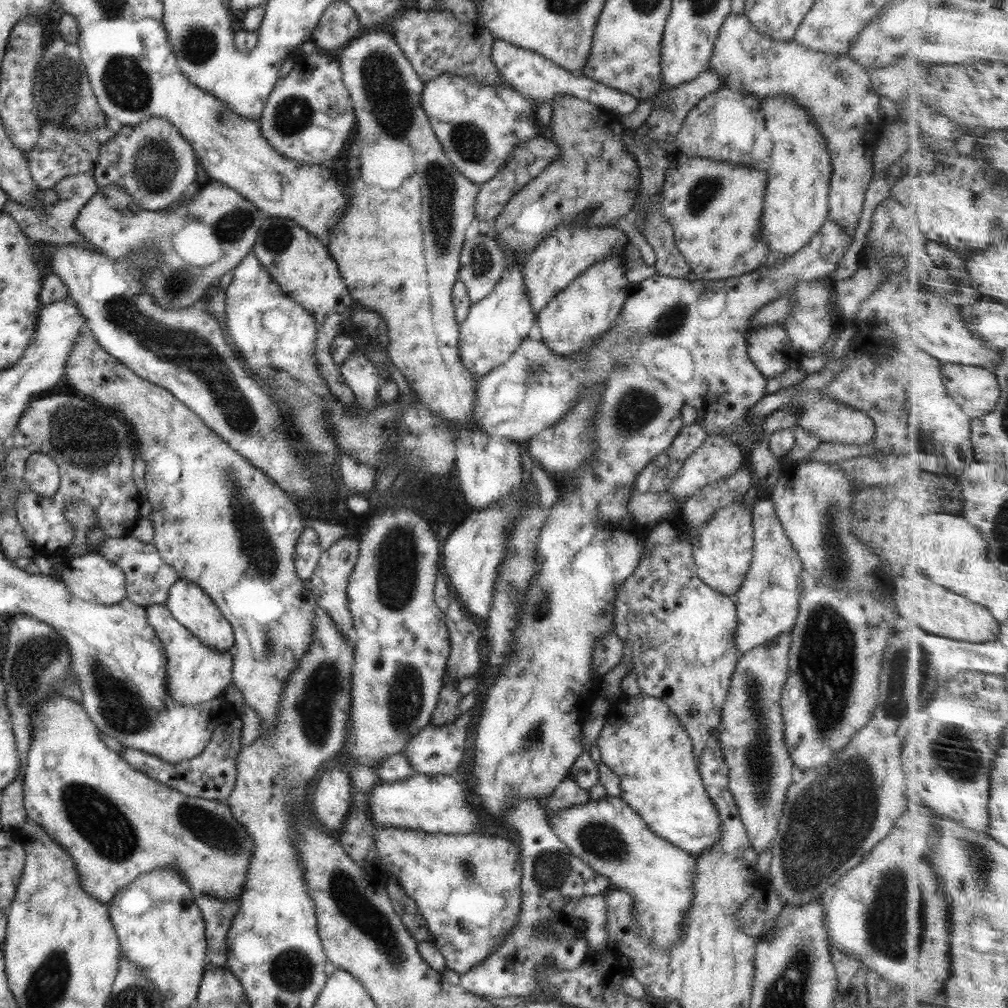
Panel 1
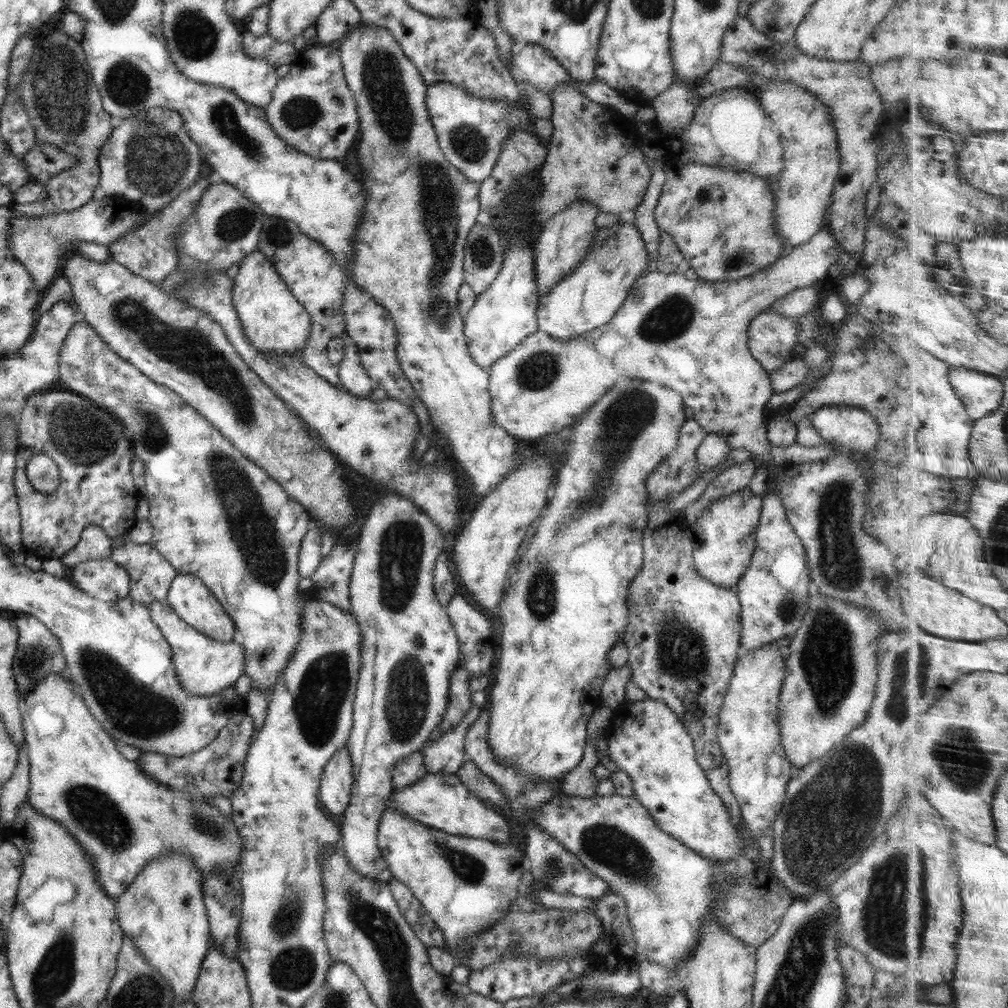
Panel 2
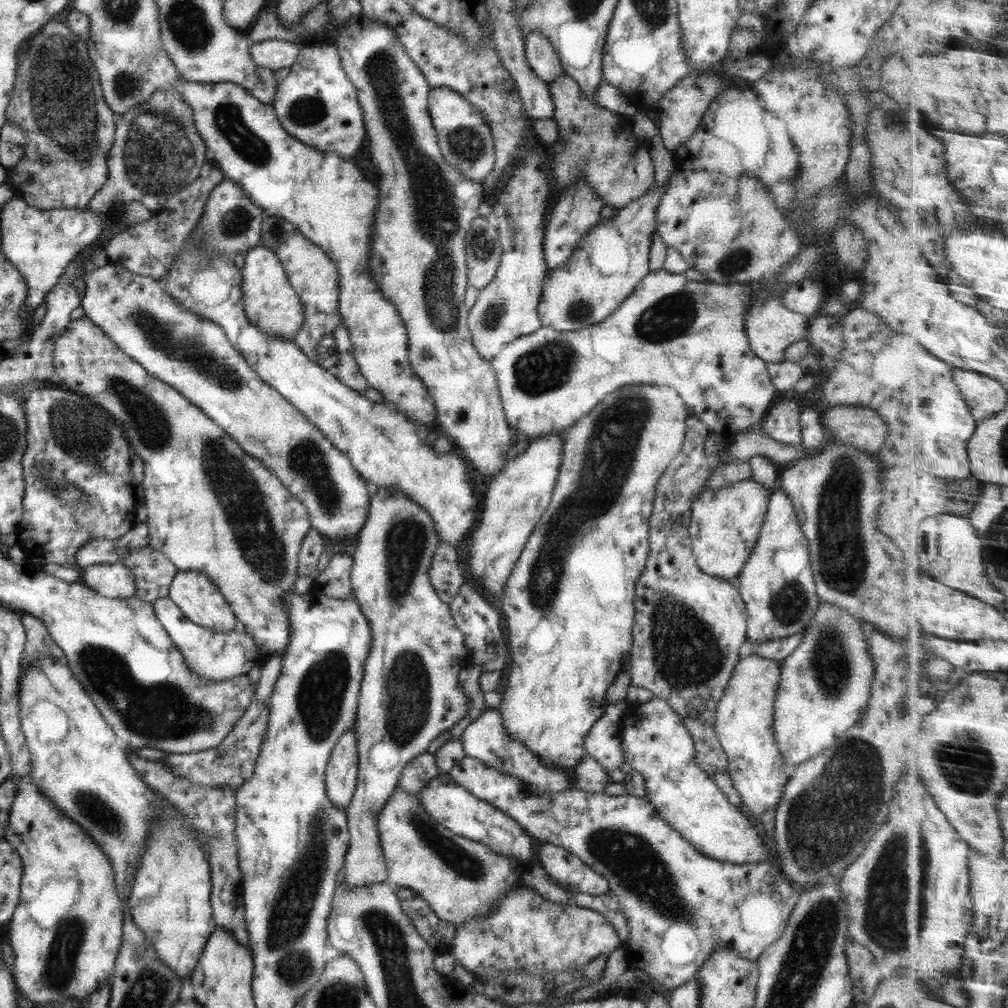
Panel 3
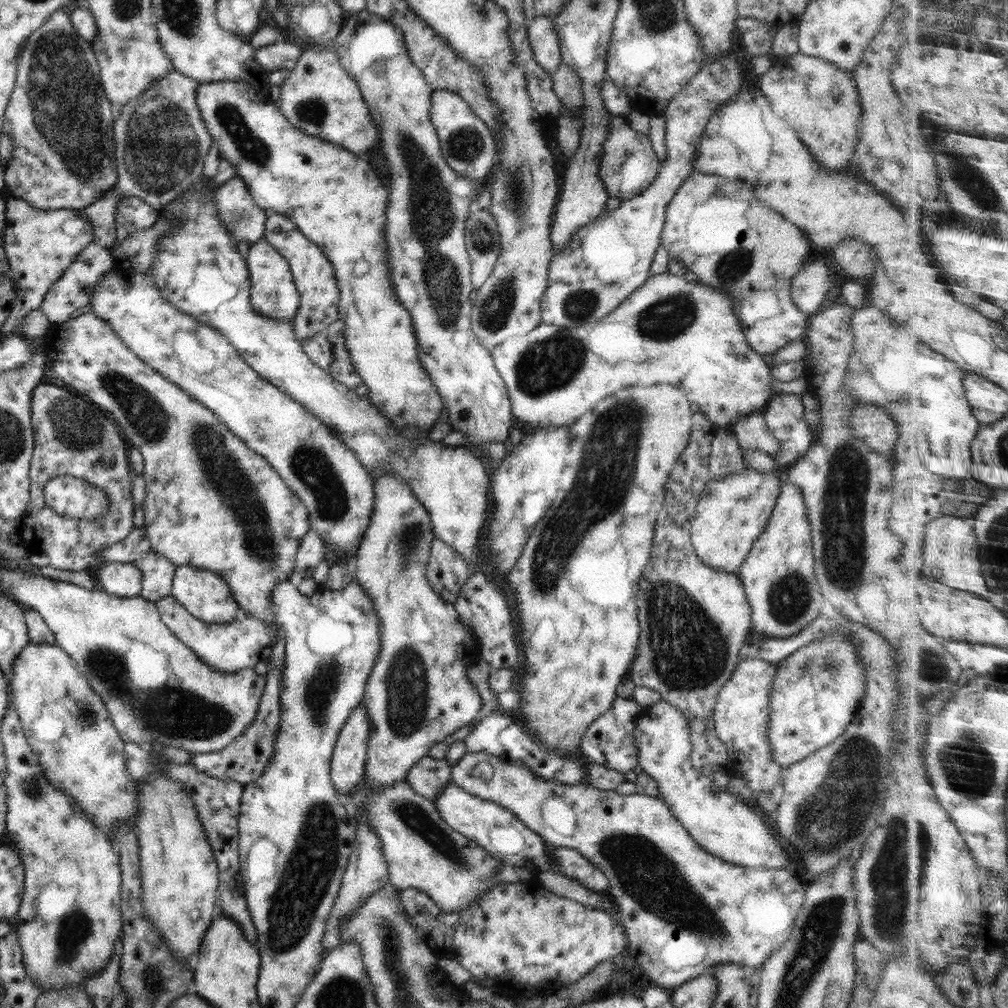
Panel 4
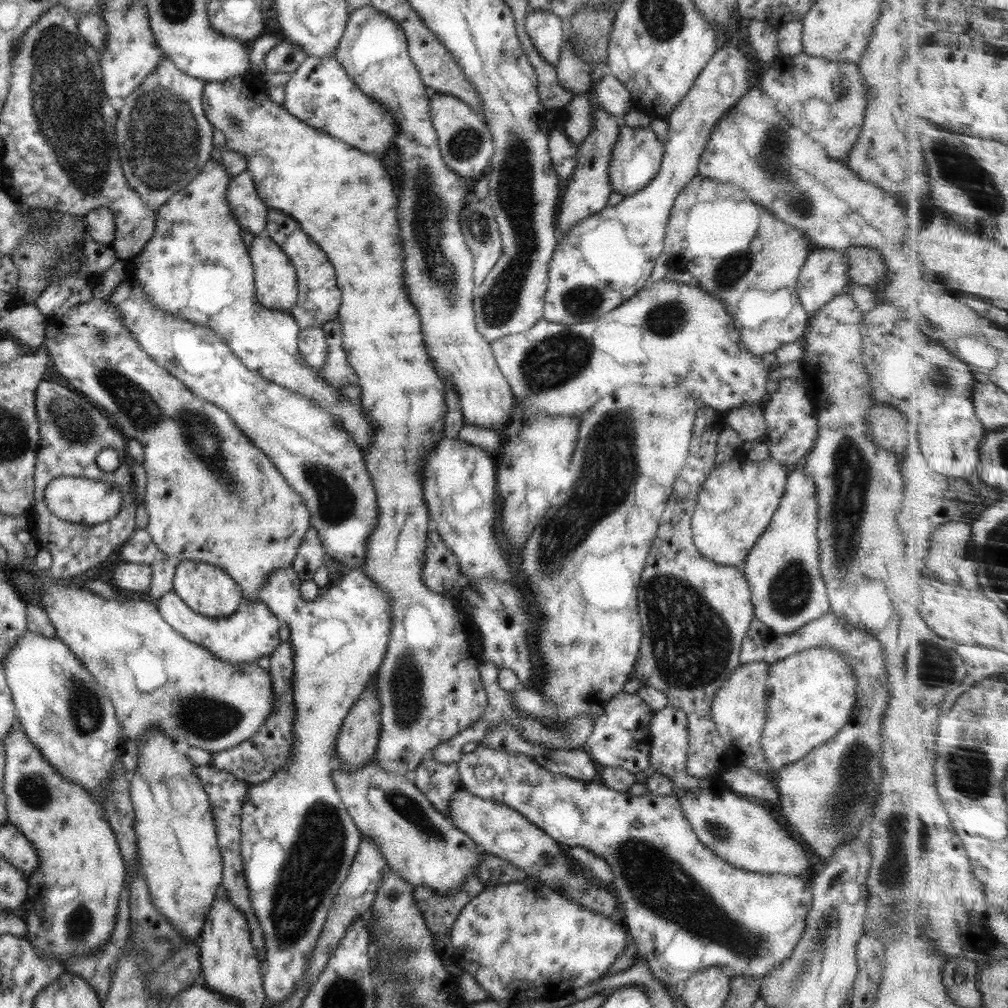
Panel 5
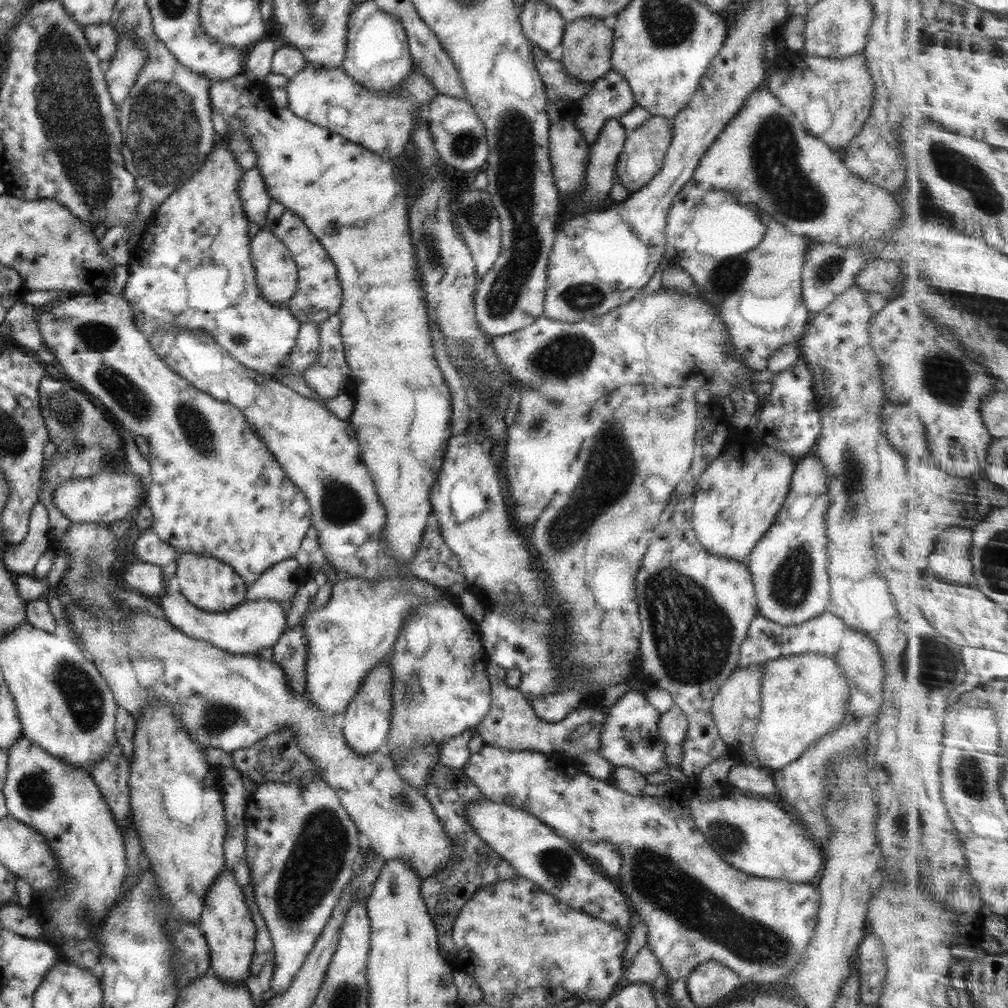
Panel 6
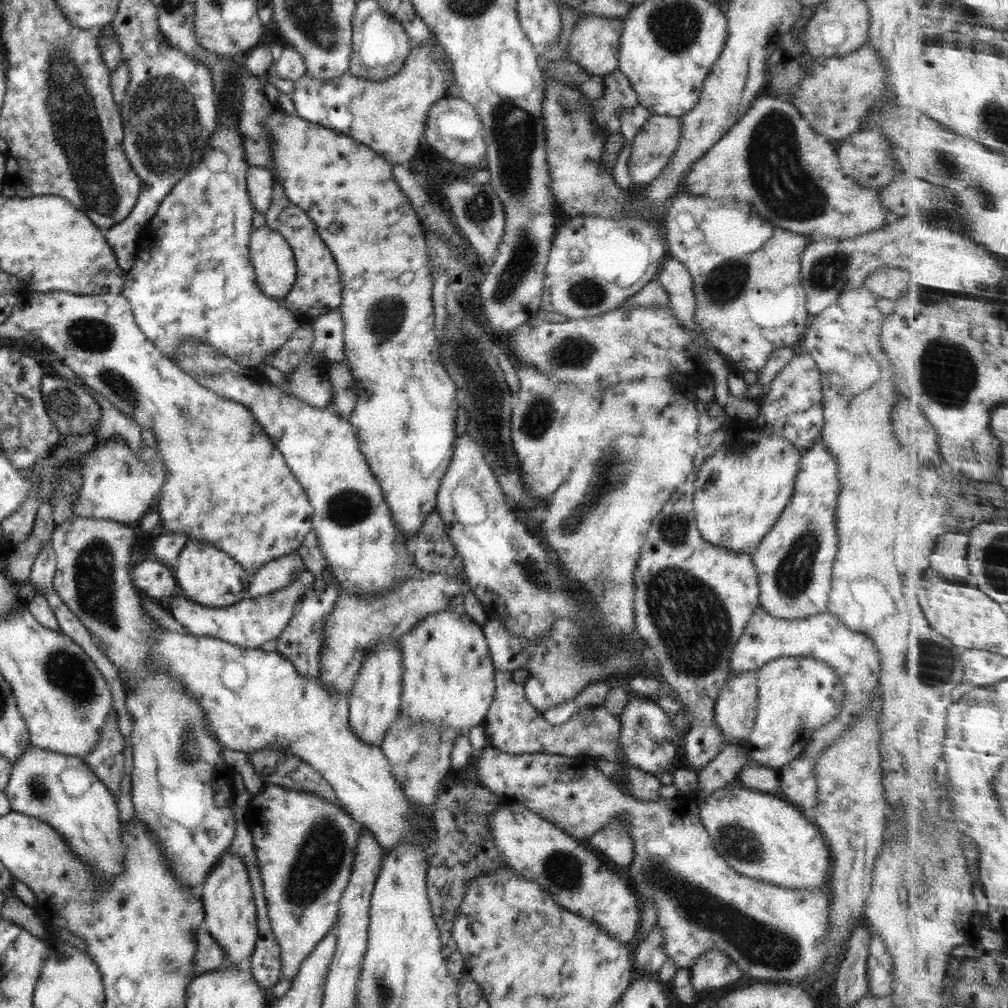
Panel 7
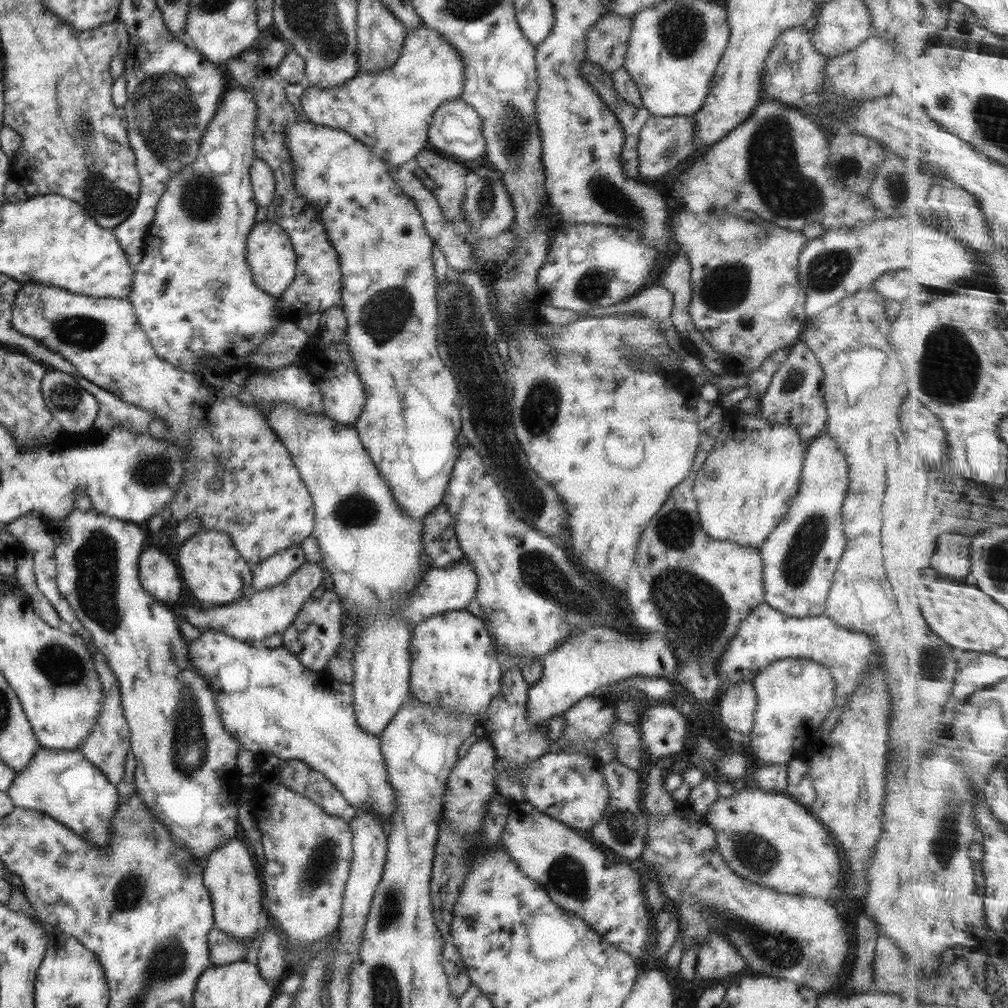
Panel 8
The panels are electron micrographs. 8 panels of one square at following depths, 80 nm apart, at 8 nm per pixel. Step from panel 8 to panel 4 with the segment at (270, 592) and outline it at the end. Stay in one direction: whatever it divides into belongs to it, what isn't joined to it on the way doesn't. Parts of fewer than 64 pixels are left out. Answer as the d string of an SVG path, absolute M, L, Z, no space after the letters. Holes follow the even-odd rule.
M171 594L159 598L155 604L160 620L172 631L172 634L191 648L202 662L218 672L236 673L244 668L253 668L260 660L267 660L275 647L275 632L269 628L269 624L262 623L254 617L241 615L230 623L210 624L190 615L190 612Z

